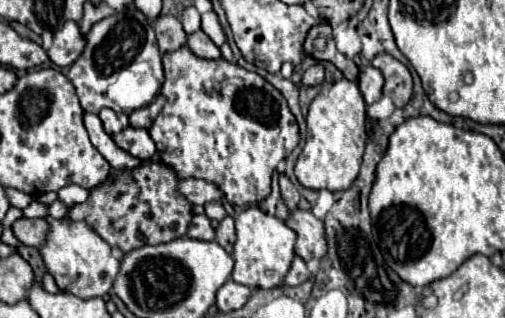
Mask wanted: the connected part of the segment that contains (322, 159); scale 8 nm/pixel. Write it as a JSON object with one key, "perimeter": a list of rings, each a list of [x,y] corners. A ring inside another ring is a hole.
{"perimeter":[[[340,79],[328,91],[320,93],[308,109],[308,135],[302,153],[298,155],[294,173],[298,181],[314,191],[328,189],[332,193],[350,189],[362,165],[366,145],[366,103],[354,81]]]}

